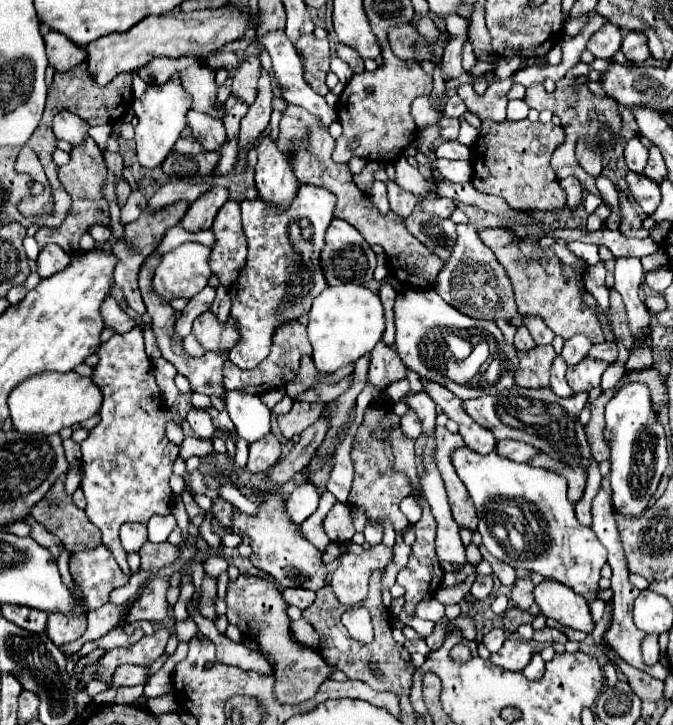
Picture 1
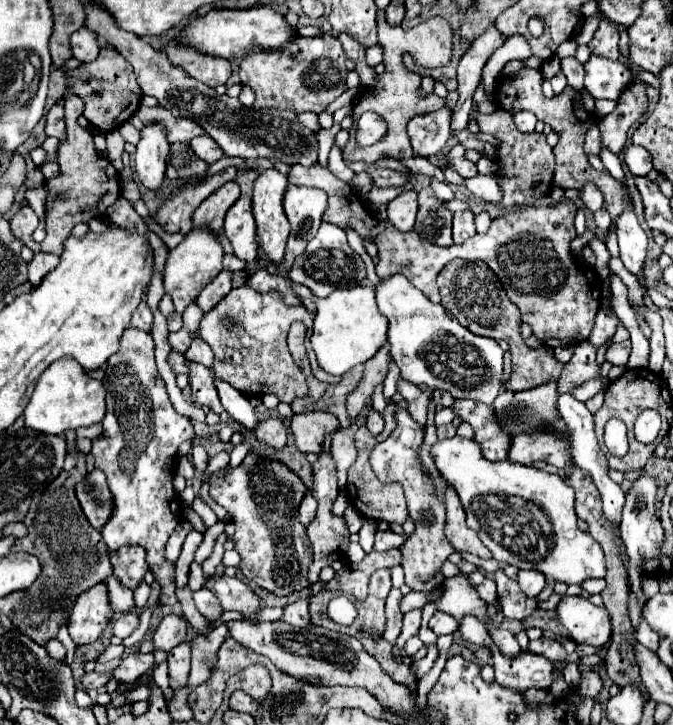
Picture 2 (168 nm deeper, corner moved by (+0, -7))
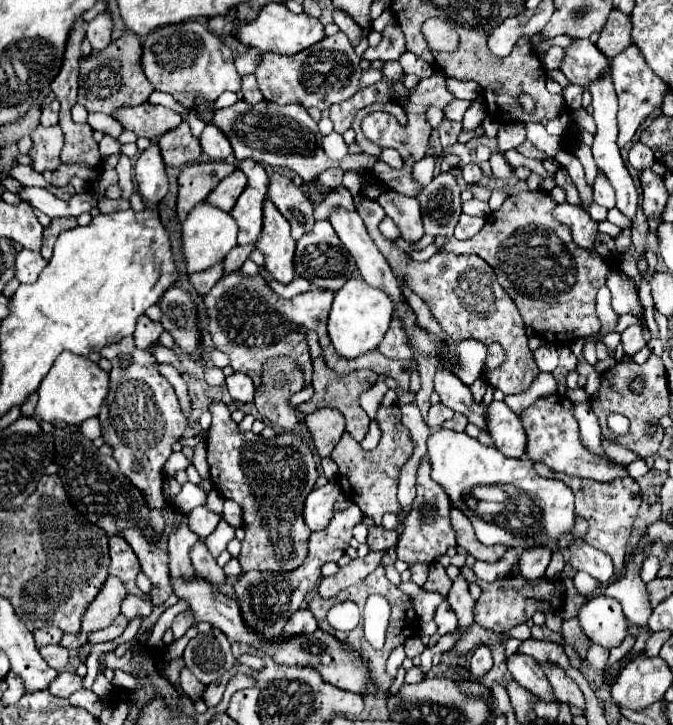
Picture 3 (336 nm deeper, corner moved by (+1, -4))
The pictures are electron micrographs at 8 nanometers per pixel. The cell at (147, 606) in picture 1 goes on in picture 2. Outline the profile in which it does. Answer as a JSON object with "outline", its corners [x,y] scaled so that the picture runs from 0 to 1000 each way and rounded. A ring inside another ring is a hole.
{"outline":[[[195,841],[189,847],[174,850],[174,855],[168,861],[168,874],[177,880],[189,880],[192,874],[198,874],[204,869],[204,863],[207,863],[207,844]]]}

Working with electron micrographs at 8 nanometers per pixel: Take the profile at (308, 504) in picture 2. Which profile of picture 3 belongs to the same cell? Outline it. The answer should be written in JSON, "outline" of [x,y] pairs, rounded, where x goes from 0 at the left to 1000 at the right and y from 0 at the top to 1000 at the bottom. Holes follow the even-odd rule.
{"outline":[[[487,666],[484,672],[467,674],[458,686],[455,686],[455,697],[452,697],[452,719],[464,732],[478,732],[481,727],[487,727],[496,705],[496,694],[502,688],[508,677],[502,674],[502,669],[496,672],[496,666]]]}

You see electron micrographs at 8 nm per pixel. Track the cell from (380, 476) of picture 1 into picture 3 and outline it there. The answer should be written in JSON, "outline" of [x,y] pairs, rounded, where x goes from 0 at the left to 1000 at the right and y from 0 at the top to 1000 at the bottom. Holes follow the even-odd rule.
{"outline":[[[591,559],[565,561],[562,564],[562,589],[568,594],[568,606],[556,622],[541,622],[532,608],[520,603],[520,597],[511,597],[505,611],[493,622],[493,633],[502,639],[502,666],[508,672],[508,680],[520,686],[538,705],[539,710],[550,713],[557,724],[565,724],[571,708],[594,708],[594,694],[588,688],[591,677],[591,655],[597,641],[612,628],[612,606],[606,592],[594,581],[594,564]]]}

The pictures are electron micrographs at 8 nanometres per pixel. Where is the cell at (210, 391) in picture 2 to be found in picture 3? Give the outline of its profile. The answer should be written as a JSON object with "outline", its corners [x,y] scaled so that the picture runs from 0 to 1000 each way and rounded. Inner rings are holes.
{"outline":[[[315,556],[315,586],[309,592],[309,641],[312,641],[312,661],[318,672],[333,683],[336,688],[351,691],[363,705],[363,732],[366,741],[360,746],[360,763],[357,763],[357,779],[363,788],[389,785],[389,788],[434,788],[449,779],[449,774],[458,766],[458,743],[461,735],[449,716],[452,688],[467,674],[467,666],[473,661],[470,636],[461,614],[455,614],[446,603],[434,597],[416,597],[407,606],[392,606],[389,600],[377,600],[374,594],[360,597],[354,592],[354,583],[345,581],[342,567],[333,556]]]}

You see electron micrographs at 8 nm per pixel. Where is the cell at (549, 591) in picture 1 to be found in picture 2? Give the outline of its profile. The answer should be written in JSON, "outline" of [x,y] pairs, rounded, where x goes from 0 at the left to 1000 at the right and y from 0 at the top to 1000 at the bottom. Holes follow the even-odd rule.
{"outline":[[[837,819],[825,844],[857,888],[896,891],[905,886],[908,858],[899,839],[881,836],[872,825]]]}

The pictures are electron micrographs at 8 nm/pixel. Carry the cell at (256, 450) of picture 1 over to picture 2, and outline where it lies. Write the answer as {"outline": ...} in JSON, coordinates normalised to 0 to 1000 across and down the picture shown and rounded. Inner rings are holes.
{"outline":[[[400,574],[397,579],[385,582],[379,604],[385,612],[403,615],[403,618],[421,618],[426,612],[426,590],[423,582],[412,574]]]}

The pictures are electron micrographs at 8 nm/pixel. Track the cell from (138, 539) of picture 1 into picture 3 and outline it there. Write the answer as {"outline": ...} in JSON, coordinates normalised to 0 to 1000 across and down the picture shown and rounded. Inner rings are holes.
{"outline":[[[172,738],[160,743],[160,757],[163,757],[163,793],[175,796],[196,821],[214,823],[214,818],[202,810],[202,793],[208,790],[208,777],[196,754],[190,754],[184,741]]]}

